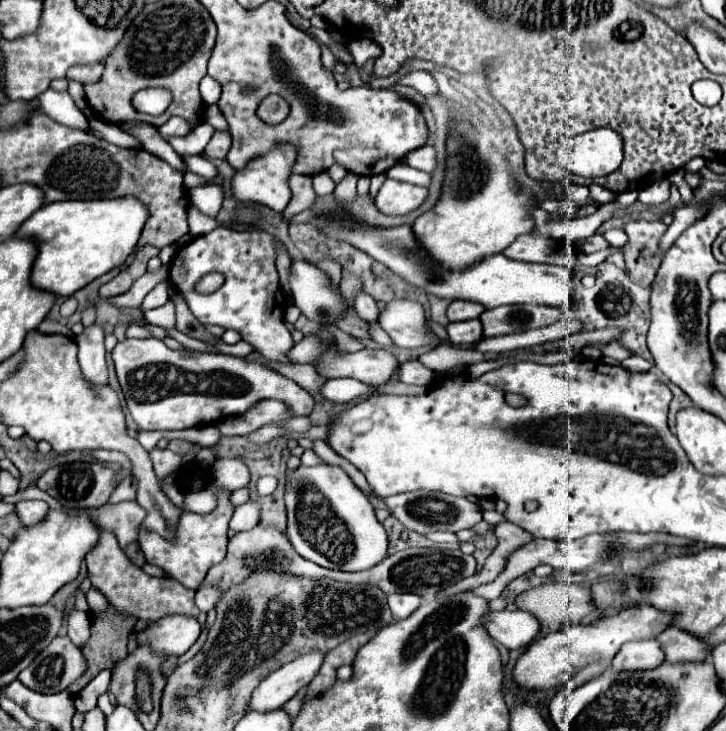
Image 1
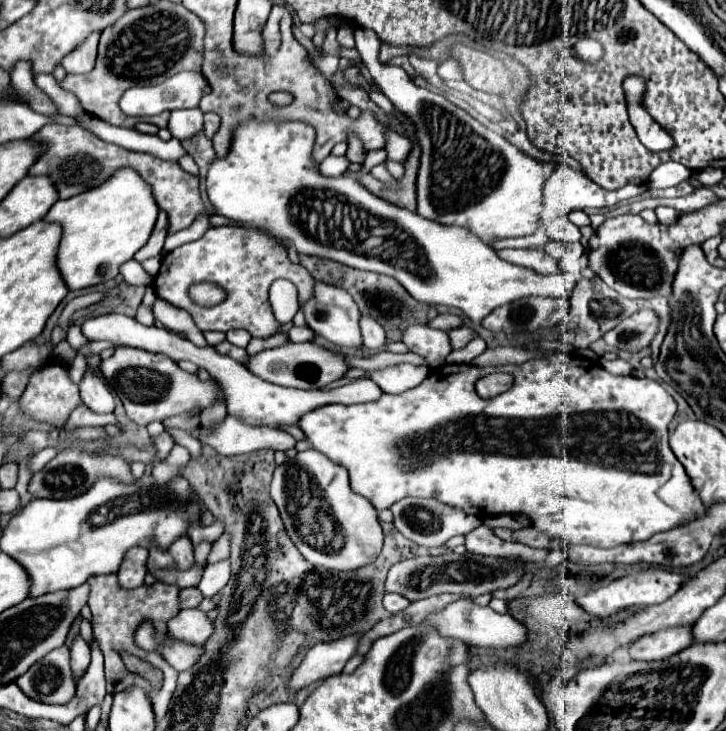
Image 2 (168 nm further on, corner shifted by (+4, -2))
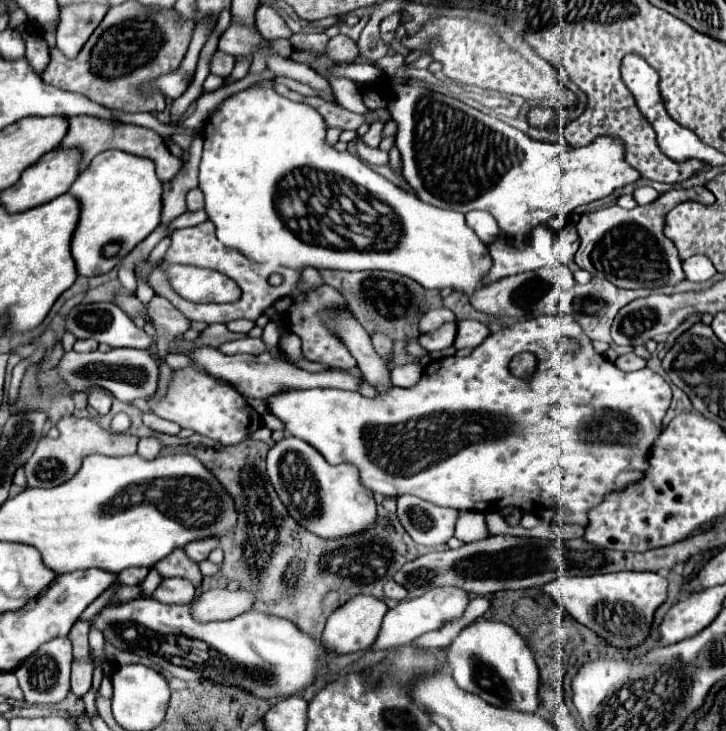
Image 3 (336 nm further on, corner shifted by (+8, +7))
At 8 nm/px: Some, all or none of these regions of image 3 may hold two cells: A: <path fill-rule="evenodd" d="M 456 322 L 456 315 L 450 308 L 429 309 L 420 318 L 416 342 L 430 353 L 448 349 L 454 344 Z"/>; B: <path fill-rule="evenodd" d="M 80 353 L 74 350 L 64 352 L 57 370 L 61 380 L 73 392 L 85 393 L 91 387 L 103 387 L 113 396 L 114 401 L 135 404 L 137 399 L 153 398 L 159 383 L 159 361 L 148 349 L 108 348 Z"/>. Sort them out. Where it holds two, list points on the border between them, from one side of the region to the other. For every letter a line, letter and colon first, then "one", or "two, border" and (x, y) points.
A: two, border (455, 322), (444, 322), (434, 330), (419, 333)
B: one

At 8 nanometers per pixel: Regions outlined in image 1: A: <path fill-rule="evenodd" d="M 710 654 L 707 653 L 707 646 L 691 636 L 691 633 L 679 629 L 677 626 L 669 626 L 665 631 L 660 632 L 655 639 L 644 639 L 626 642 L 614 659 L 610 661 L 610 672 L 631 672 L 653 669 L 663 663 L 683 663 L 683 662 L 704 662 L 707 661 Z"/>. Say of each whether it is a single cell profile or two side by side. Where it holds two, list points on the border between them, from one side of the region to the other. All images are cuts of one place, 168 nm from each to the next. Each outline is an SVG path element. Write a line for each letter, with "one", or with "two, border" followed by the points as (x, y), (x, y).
A: two, border (655, 638), (664, 654), (663, 662)

